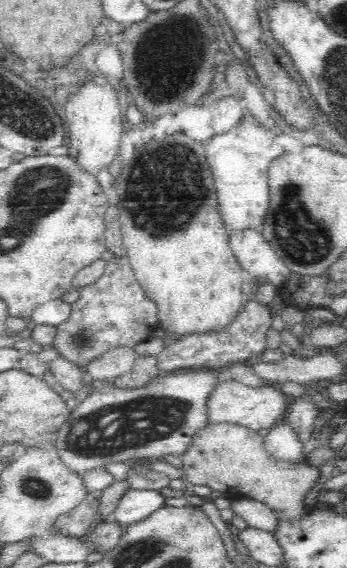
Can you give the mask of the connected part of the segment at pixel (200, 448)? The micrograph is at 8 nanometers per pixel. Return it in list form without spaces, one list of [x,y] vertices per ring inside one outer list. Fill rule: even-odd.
[[[213,424],[211,429],[202,434],[194,447],[181,458],[183,462],[183,477],[193,485],[209,486],[213,490],[222,492],[231,501],[243,498],[263,501],[273,508],[282,523],[295,523],[303,521],[307,511],[303,509],[304,500],[321,483],[323,473],[320,468],[309,466],[306,463],[275,462],[267,457],[263,450],[263,437],[259,433],[234,424]]]

